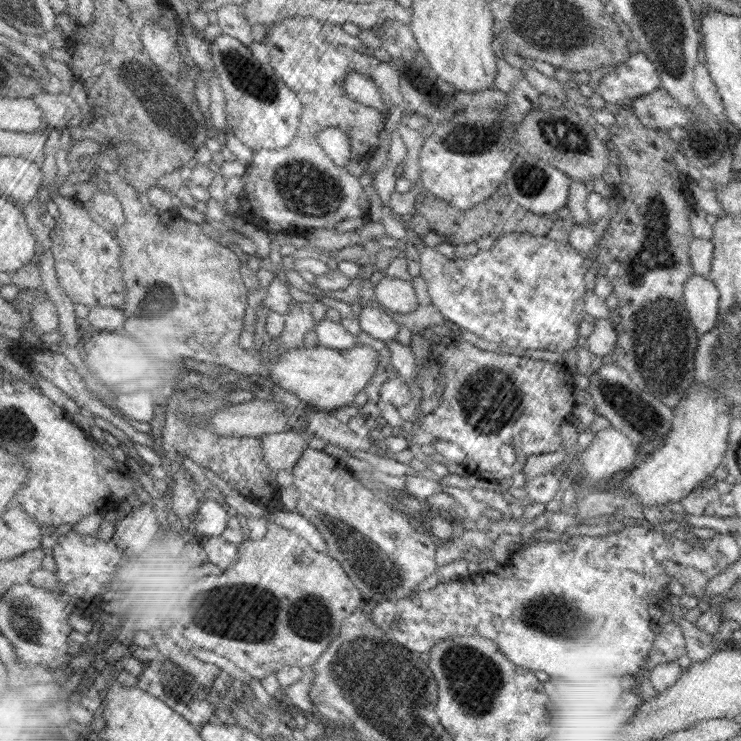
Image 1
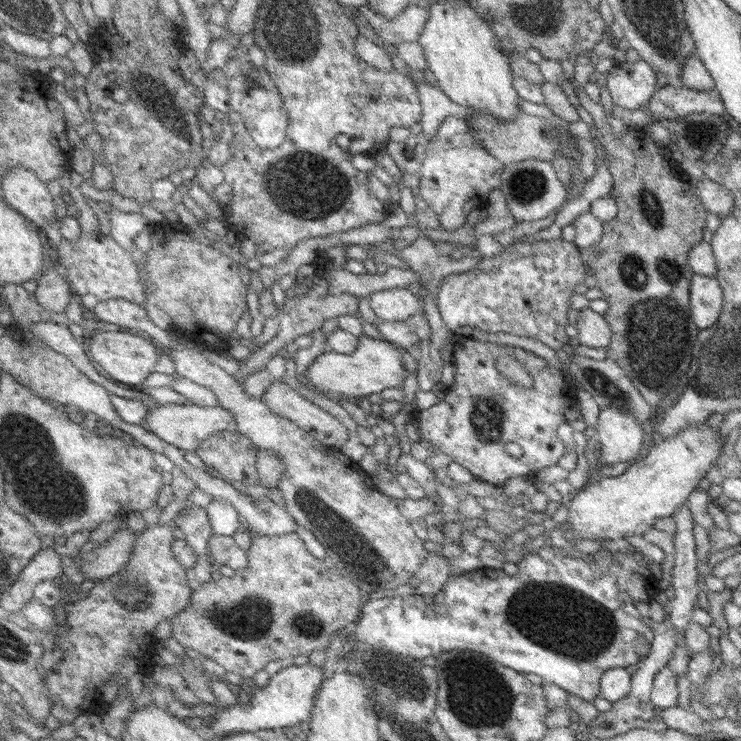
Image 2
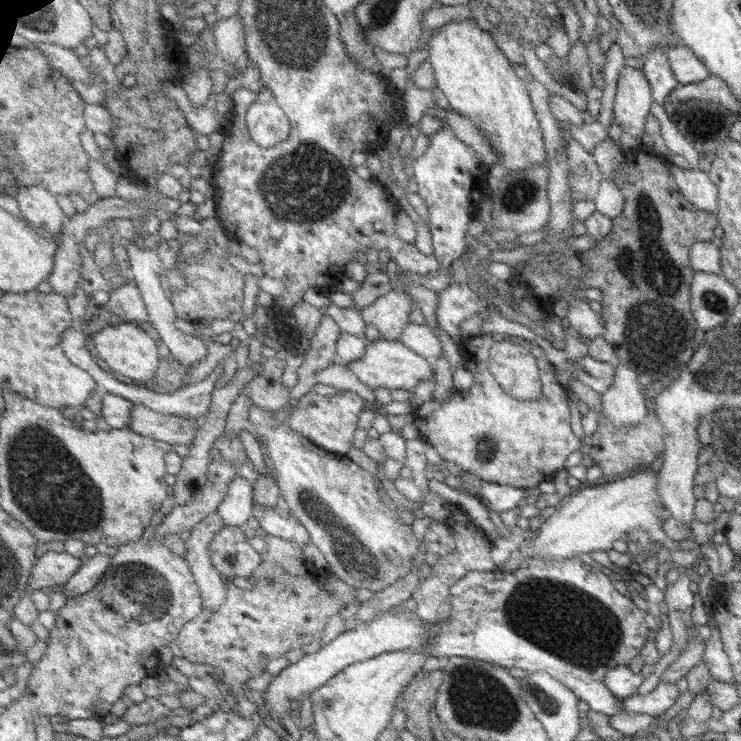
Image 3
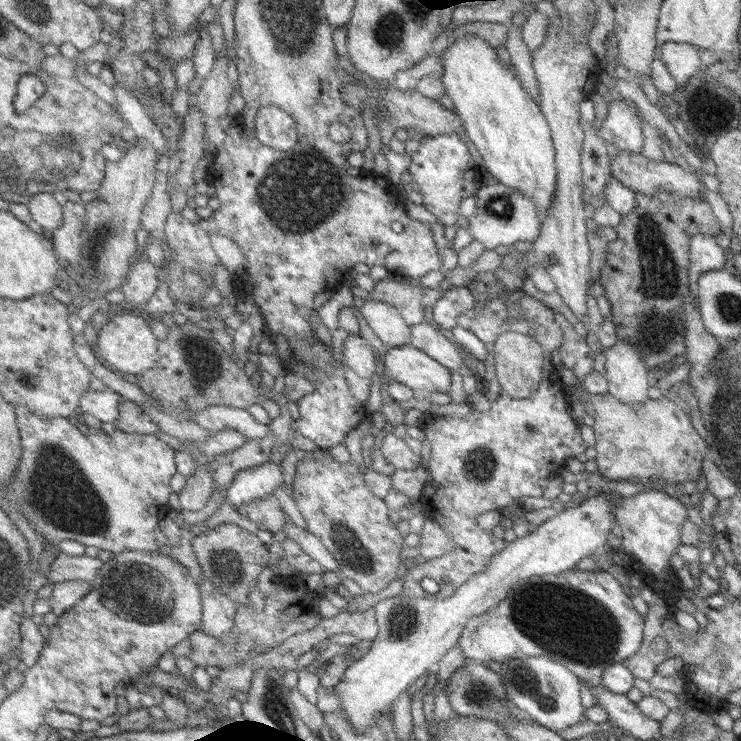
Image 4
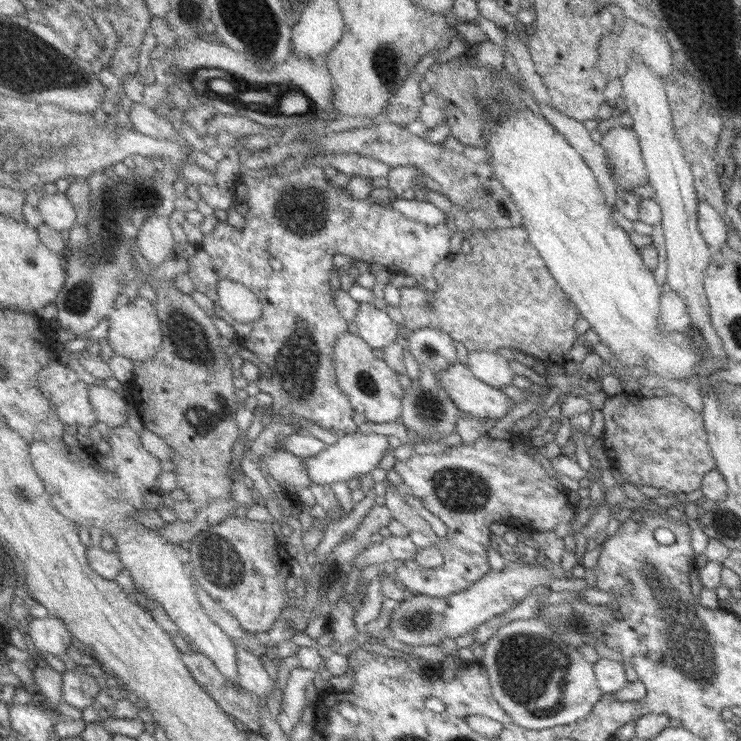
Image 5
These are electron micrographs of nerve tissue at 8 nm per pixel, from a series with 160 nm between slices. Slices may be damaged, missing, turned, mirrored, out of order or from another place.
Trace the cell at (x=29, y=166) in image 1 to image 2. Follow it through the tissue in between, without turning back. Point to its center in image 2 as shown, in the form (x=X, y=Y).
(x=24, y=191)

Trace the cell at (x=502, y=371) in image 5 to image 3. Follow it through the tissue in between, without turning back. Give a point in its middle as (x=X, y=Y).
(x=420, y=339)

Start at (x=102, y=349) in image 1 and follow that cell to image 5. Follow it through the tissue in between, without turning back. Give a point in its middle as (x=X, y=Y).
(x=136, y=331)

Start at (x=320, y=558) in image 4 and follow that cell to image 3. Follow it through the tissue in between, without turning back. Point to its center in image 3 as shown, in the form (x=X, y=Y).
(x=280, y=522)

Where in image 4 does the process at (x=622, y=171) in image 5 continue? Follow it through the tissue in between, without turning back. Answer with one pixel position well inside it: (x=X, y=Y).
(x=622, y=128)

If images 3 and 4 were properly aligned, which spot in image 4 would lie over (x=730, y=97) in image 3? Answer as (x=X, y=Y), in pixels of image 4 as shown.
(x=730, y=97)

